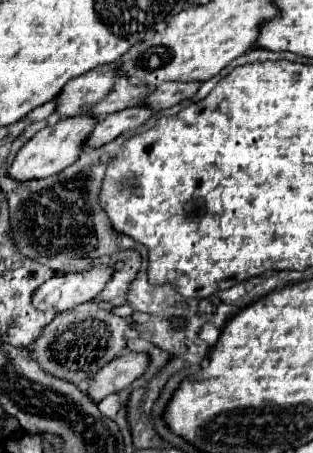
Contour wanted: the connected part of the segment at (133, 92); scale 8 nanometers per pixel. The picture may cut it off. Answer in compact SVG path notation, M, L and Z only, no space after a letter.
M118 78L118 82L114 82L110 94L90 110L90 116L102 118L112 112L120 112L124 108L138 106L140 102L146 100L146 96L148 96L146 86L130 86L130 82L126 78Z

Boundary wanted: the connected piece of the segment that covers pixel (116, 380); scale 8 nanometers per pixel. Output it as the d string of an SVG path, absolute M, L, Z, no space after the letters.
M138 352L122 354L112 362L108 362L92 378L88 378L86 396L98 404L108 394L130 386L136 378L144 374L146 368L148 368L148 354L138 354Z

